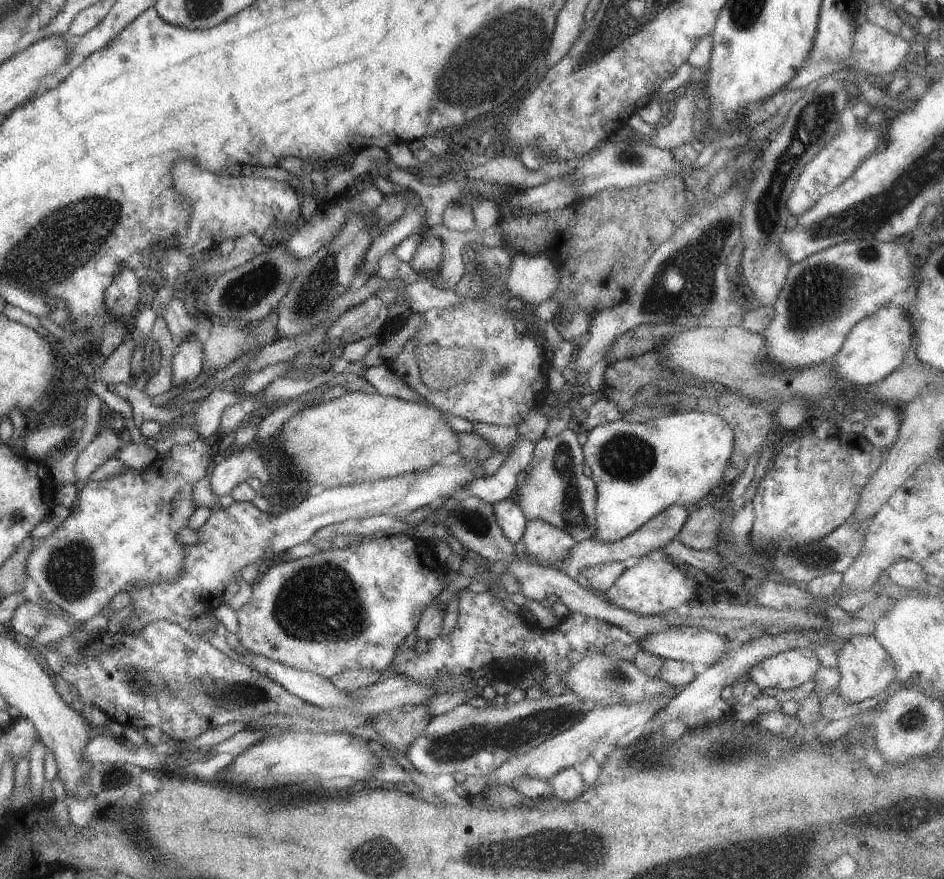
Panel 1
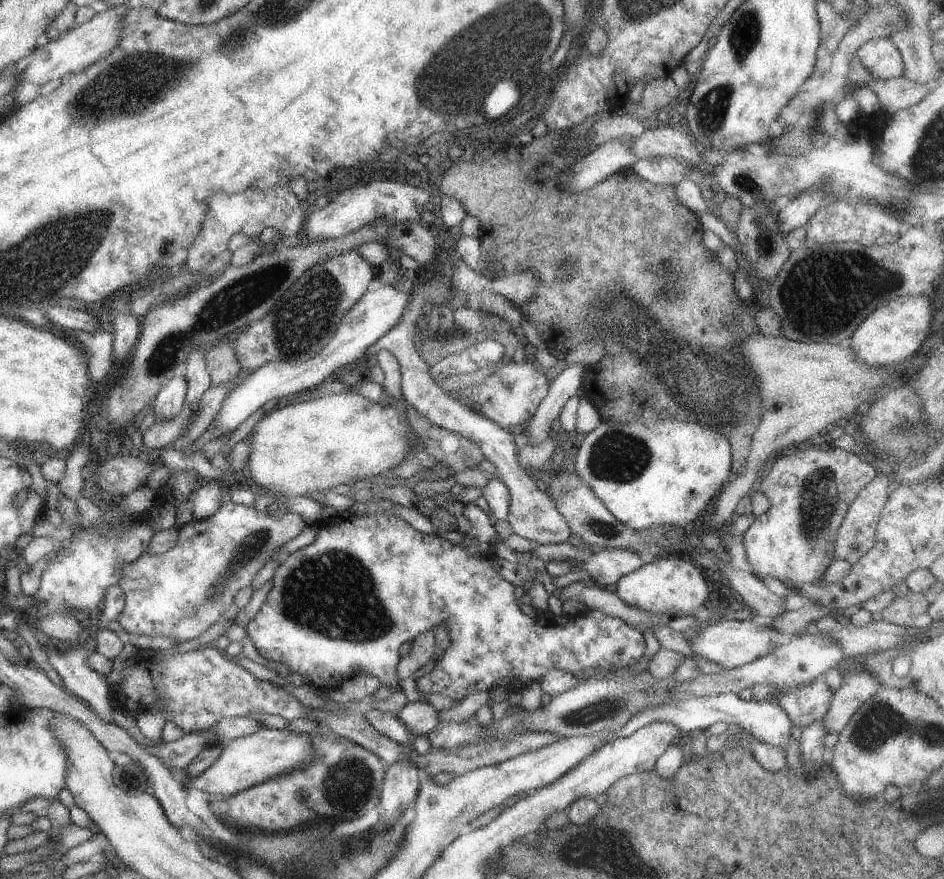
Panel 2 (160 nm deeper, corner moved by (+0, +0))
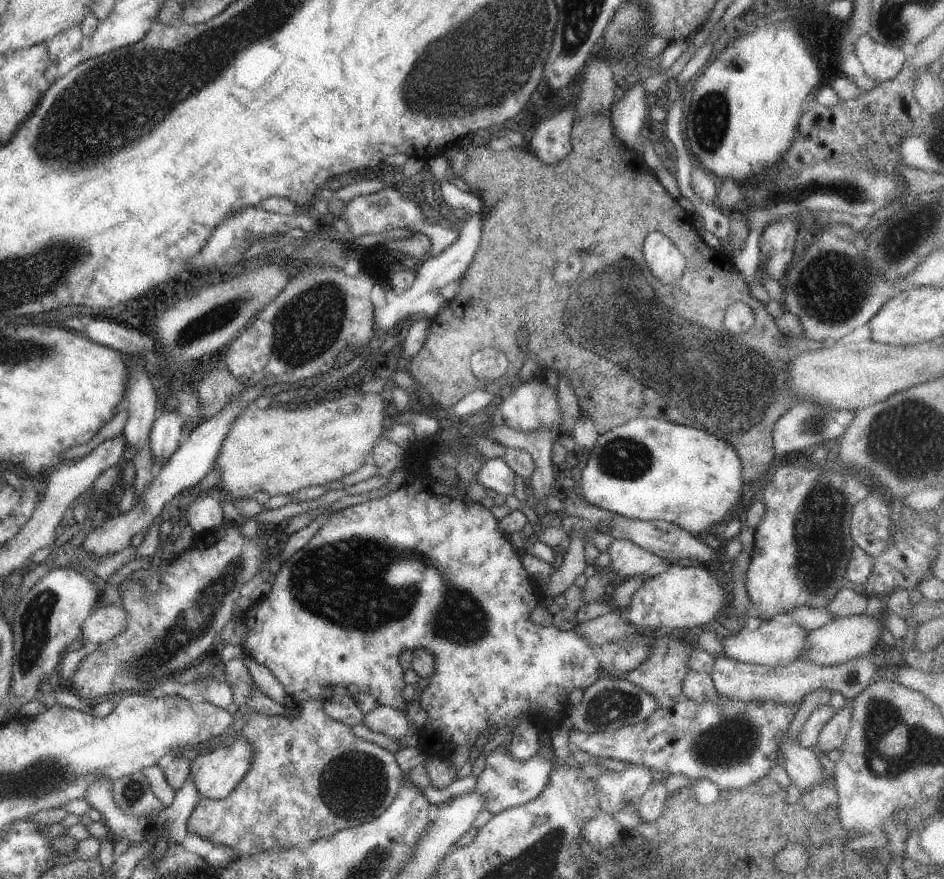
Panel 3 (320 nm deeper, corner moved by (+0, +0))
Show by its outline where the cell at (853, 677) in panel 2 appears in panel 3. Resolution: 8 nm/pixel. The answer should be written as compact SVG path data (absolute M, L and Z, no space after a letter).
M841 706L839 710L835 710L833 716L827 720L819 731L814 747L824 755L830 750L837 750L846 735L849 725L850 709L847 706Z

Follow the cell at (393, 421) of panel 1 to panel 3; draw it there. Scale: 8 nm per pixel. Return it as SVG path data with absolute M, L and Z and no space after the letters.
M382 393L347 394L302 410L271 408L271 405L259 409L251 403L237 415L230 424L230 430L223 437L212 466L219 472L217 487L224 492L228 500L236 501L251 498L256 491L267 492L271 497L291 494L304 486L324 485L331 480L341 480L345 474L356 472L359 466L369 462L368 457L371 457L385 424L385 406Z

